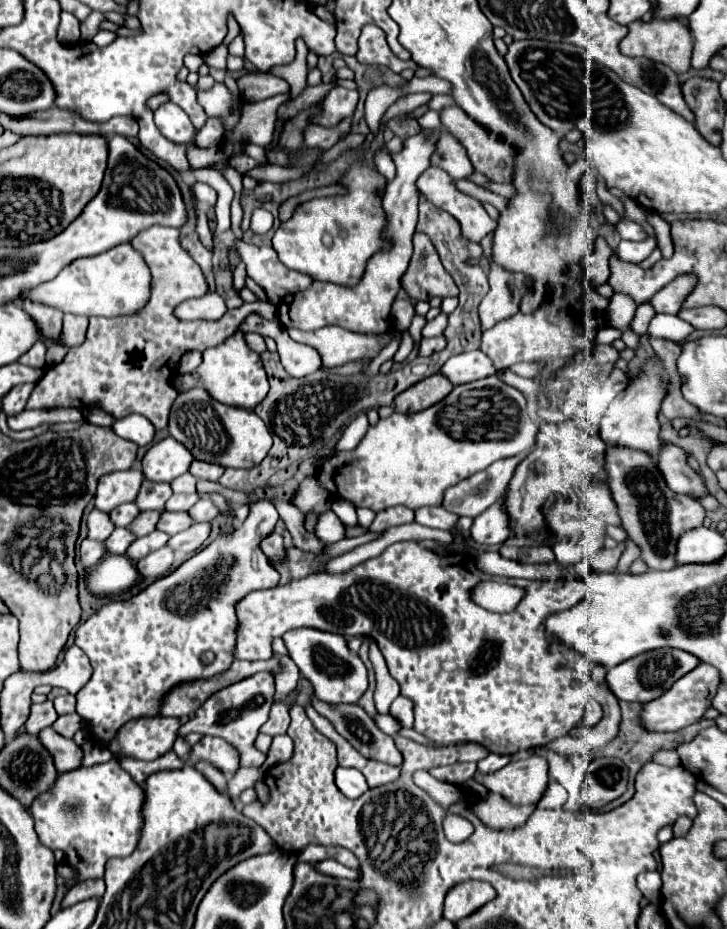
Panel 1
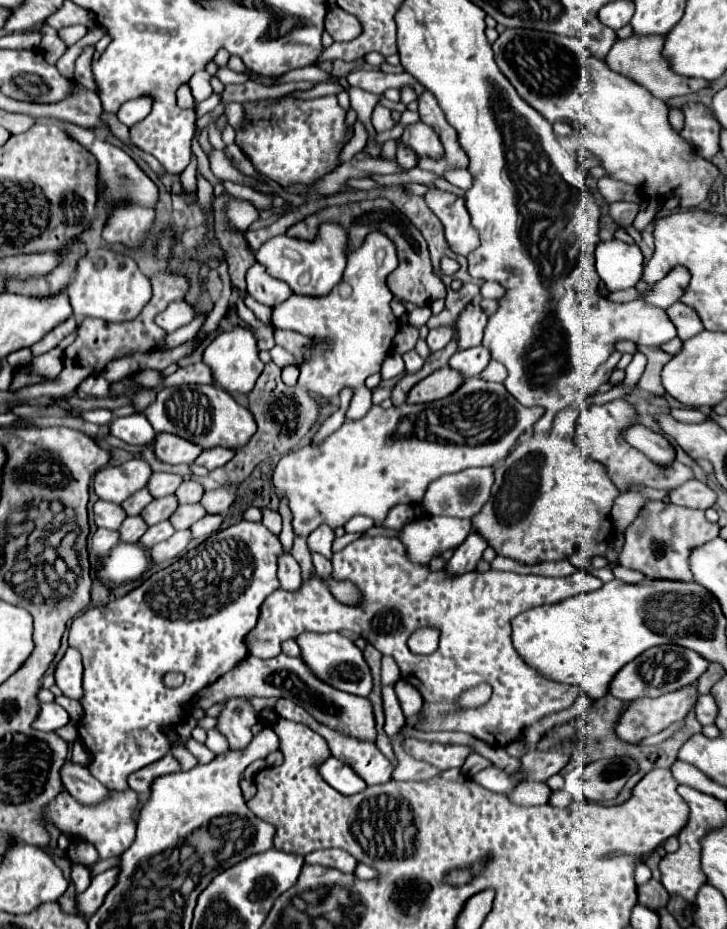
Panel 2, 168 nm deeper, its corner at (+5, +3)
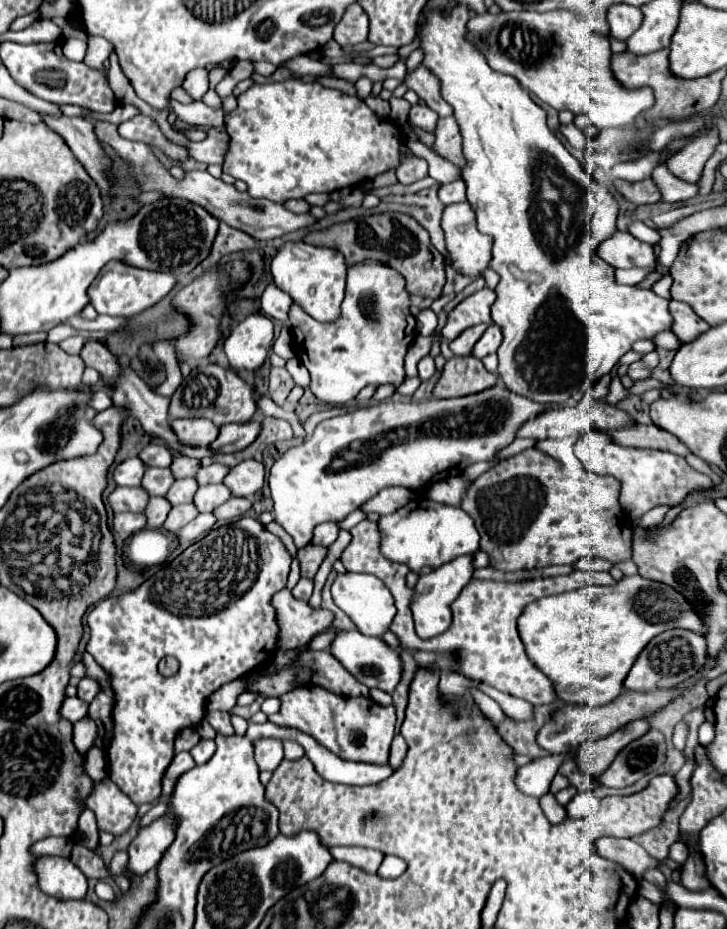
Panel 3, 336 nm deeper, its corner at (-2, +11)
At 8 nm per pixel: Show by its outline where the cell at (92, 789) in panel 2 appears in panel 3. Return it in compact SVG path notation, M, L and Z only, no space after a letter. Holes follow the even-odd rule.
M108 777L94 781L84 803L94 811L98 827L110 831L112 835L122 835L134 823L138 813L138 807L128 797L124 797L124 793L120 793L116 783L108 781Z

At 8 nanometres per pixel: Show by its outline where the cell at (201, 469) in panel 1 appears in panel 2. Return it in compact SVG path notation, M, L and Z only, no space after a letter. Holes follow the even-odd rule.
M205 449L205 451L195 459L195 463L207 467L209 471L213 471L213 469L225 465L233 455L235 455L235 449Z

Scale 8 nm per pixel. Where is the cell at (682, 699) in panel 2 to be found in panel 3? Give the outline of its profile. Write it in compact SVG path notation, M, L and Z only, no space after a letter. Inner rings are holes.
M636 719L636 721L630 721L628 725L620 727L618 731L614 731L612 735L600 739L600 741L586 741L576 753L576 759L582 767L582 771L588 777L596 779L612 763L614 755L624 745L642 737L648 729L650 729L650 723L646 719Z

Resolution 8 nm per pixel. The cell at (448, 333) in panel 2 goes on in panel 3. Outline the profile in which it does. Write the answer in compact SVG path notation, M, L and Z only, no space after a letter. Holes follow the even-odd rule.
M488 287L476 291L474 295L466 297L464 301L460 301L450 313L448 313L448 321L442 329L444 339L450 343L454 341L462 331L466 331L472 325L478 323L490 323L490 307L496 299L496 293Z

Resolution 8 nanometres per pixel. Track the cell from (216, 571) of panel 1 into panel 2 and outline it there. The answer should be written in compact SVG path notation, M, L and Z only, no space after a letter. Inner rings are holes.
M243 519L211 535L169 567L153 573L141 587L125 597L101 607L91 607L73 619L69 645L81 651L85 665L85 697L81 701L85 715L79 723L79 737L91 755L89 771L107 789L127 789L127 777L131 773L159 761L167 749L171 749L165 731L185 719L195 693L247 657L245 635L257 625L259 607L265 597L279 587L277 557L281 557L281 551L277 535L265 529L263 523L247 523ZM167 671L183 673L183 685L167 689L163 685L163 675Z

